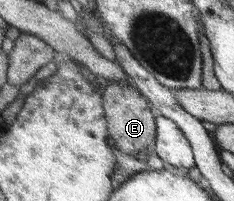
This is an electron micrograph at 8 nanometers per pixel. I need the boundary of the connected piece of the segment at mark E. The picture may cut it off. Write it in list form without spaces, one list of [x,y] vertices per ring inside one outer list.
[[[128,79],[105,84],[104,89],[105,111],[113,146],[131,156],[137,155],[139,151],[152,150],[157,138],[158,115],[148,99]]]

